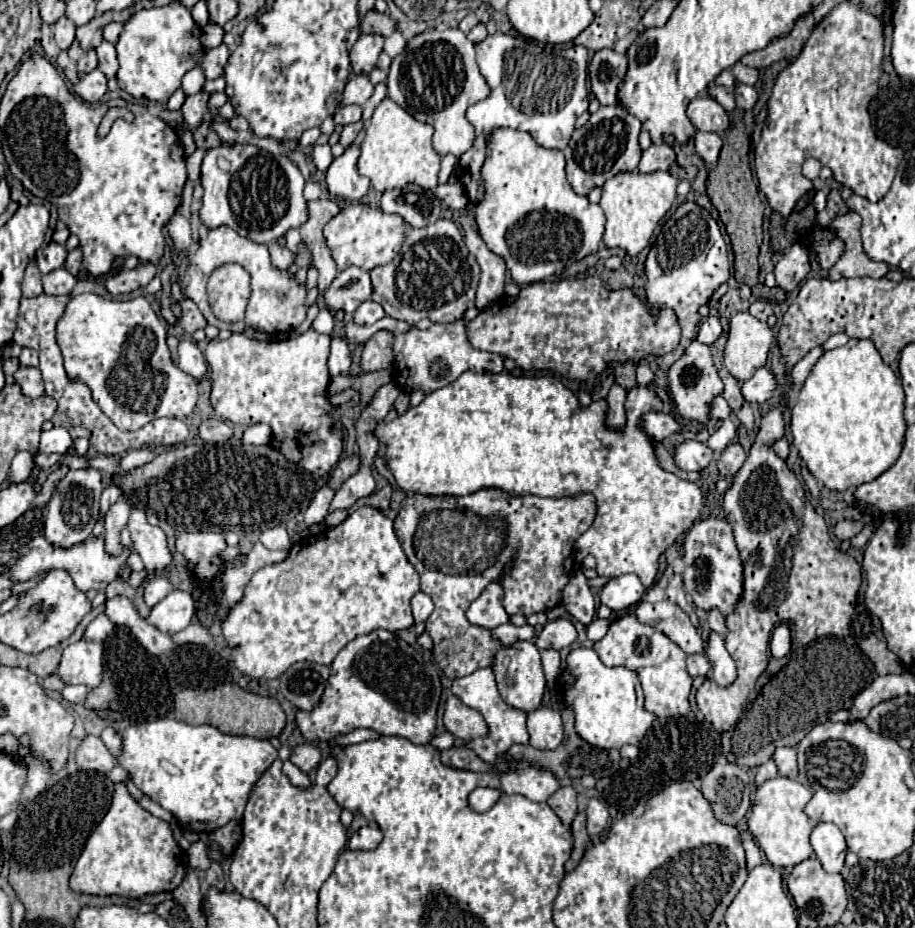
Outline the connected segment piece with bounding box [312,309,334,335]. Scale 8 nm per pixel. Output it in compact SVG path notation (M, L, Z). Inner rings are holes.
M326 309L326 315L318 315L314 321L312 321L312 325L316 323L316 331L318 333L330 333L332 331L332 327L334 327L334 317L332 317L332 313Z

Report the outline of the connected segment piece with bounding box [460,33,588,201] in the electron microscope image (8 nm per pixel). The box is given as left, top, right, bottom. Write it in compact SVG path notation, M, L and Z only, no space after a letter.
M494 33L476 45L476 59L478 59L482 77L490 85L490 95L488 99L482 99L476 105L466 109L466 119L474 125L476 139L474 139L474 145L460 155L460 183L464 185L470 201L482 201L482 181L478 181L478 173L480 173L482 161L486 159L486 135L492 133L494 127L526 129L542 147L564 149L570 141L576 119L588 109L588 89L586 89L588 51L582 45L576 45L570 49L556 49L552 45L542 47L534 43L534 55L532 55L532 51L528 49L528 41L524 37Z

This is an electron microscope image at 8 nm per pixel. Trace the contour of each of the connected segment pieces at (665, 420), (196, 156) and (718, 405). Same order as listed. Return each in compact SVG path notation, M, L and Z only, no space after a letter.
M646 413L642 421L642 429L654 437L656 441L666 439L672 433L682 431L682 425L676 421L676 417L666 415L666 413Z
M196 149L188 159L186 159L187 179L198 182L200 180L200 163L204 157L204 149Z
M716 395L710 401L710 419L722 421L722 419L728 419L728 415L730 415L730 407L728 407L726 399L722 395Z

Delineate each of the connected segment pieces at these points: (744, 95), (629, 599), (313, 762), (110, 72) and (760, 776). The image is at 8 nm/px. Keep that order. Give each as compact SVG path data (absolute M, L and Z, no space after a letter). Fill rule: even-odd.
M734 83L734 93L736 93L736 105L740 109L752 109L756 99L758 99L758 93L752 85L744 85L744 83Z
M620 575L620 577L610 579L604 585L604 589L600 593L600 599L612 611L622 611L622 609L628 609L628 607L636 605L642 599L644 591L646 589L636 575Z
M302 743L298 747L294 747L290 761L304 773L310 773L312 769L316 769L320 765L320 749L310 745L310 743Z
M102 41L102 45L96 49L98 53L98 69L108 77L116 77L116 71L118 71L118 59L116 59L116 49L112 43L108 41Z
M770 759L770 761L766 761L764 765L760 765L760 767L758 767L758 773L756 773L756 785L762 785L764 781L774 779L776 775L778 775L776 765L774 765L774 761Z

